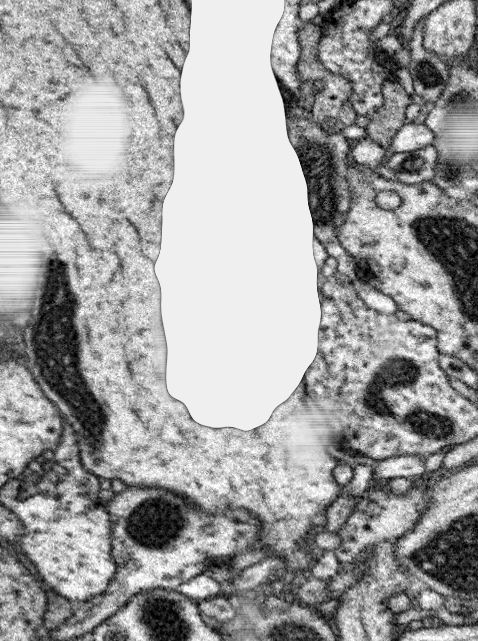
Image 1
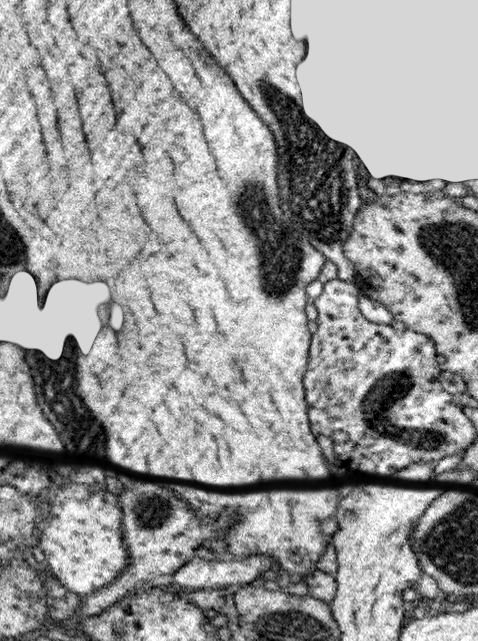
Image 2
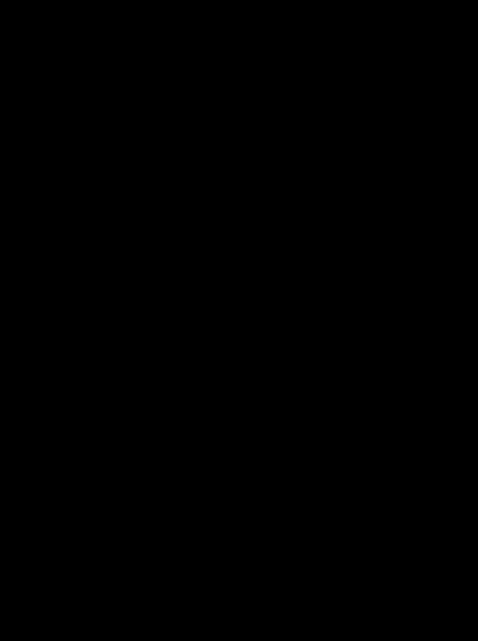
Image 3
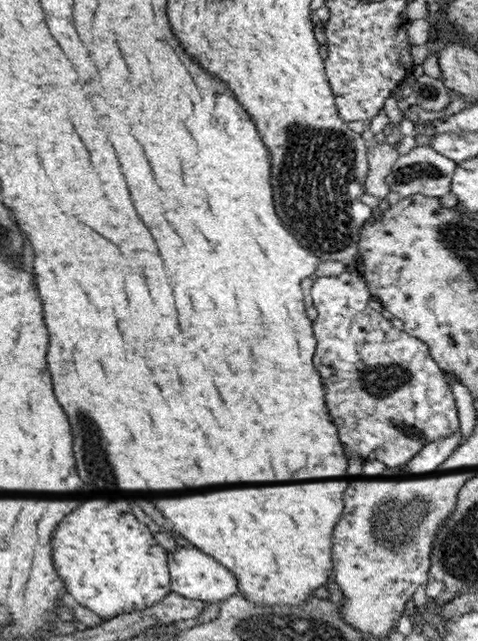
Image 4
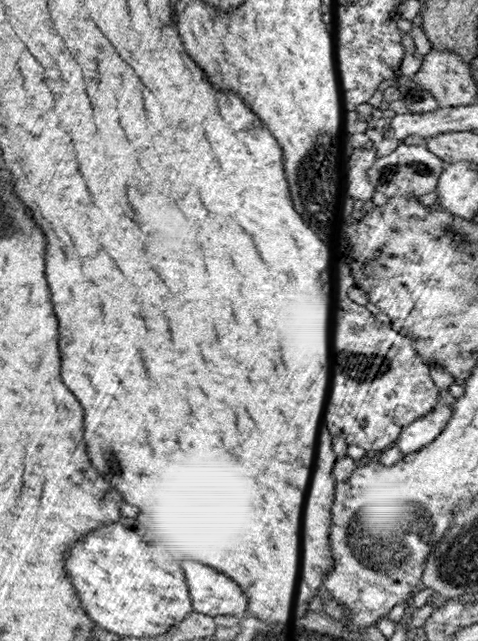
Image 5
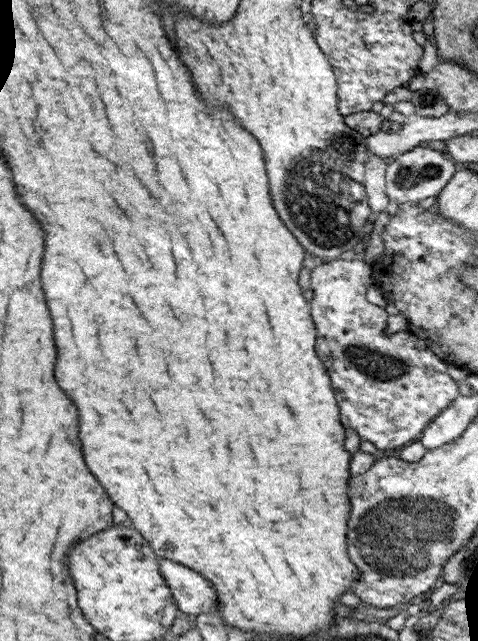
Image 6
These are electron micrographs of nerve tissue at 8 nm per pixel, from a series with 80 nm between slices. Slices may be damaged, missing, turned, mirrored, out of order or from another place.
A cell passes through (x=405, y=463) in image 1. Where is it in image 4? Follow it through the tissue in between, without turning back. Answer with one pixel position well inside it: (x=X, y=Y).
(x=433, y=455)

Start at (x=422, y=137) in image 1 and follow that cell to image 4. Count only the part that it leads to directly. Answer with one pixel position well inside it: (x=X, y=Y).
(x=462, y=147)

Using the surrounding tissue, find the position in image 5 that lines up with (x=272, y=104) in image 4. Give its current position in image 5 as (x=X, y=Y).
(x=285, y=101)

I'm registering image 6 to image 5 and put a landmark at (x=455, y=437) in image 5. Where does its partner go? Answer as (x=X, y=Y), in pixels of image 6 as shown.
(x=473, y=438)

